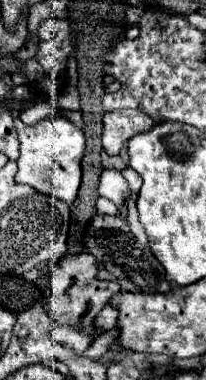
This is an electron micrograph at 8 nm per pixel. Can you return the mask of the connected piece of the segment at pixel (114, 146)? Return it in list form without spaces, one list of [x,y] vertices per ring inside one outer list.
[[[122,109],[104,115],[104,133],[102,147],[108,155],[120,155],[124,143],[128,143],[134,135],[152,129],[154,121],[136,109]]]

